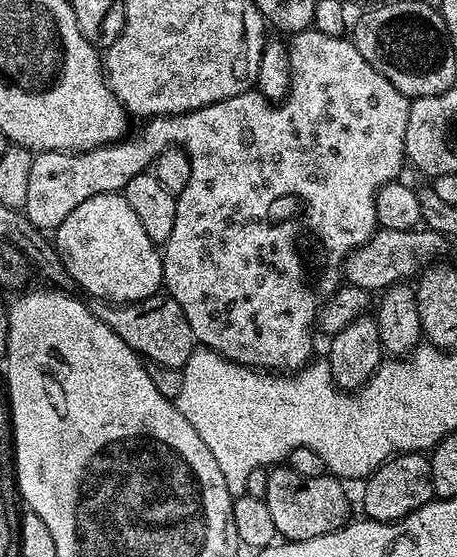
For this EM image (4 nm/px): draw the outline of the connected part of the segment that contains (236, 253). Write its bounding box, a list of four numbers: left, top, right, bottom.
[23,29,412,373]

